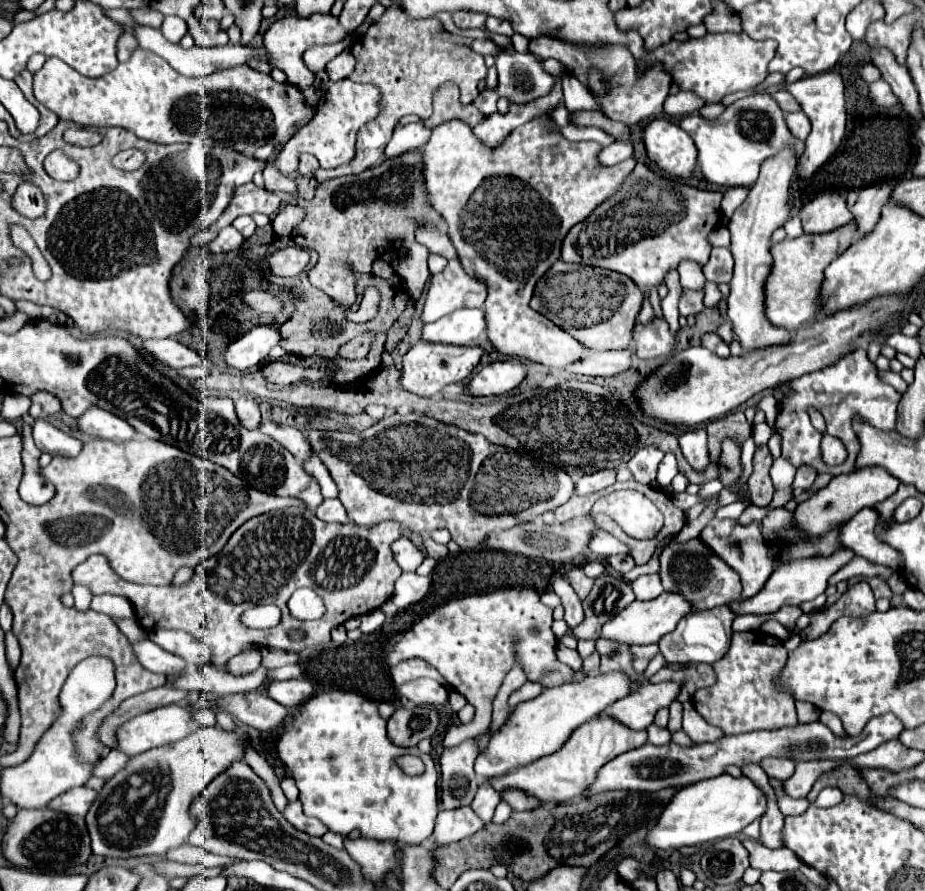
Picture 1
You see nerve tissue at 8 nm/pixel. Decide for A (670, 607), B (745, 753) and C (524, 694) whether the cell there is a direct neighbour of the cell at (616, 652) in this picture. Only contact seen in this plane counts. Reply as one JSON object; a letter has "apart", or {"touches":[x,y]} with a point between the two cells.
{"A":{"touches":[614,642]},"B":"apart","C":"apart"}

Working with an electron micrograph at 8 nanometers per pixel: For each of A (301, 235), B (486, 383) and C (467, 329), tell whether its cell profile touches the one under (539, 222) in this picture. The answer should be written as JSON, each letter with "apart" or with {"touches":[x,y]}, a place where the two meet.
{"A":{"touches":[424,191]},"B":{"touches":[511,359]},"C":{"touches":[485,322]}}

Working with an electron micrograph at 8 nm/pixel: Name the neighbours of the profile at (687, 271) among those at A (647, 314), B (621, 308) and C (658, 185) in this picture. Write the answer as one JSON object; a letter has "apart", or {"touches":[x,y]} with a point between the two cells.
{"A":"apart","B":"apart","C":{"touches":[689,259]}}

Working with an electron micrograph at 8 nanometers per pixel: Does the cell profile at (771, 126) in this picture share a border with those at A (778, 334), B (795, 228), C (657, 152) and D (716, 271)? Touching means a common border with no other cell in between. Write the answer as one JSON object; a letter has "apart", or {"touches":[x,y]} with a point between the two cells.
{"A":{"touches":[764,163]},"B":"apart","C":{"touches":[691,139]},"D":"apart"}

